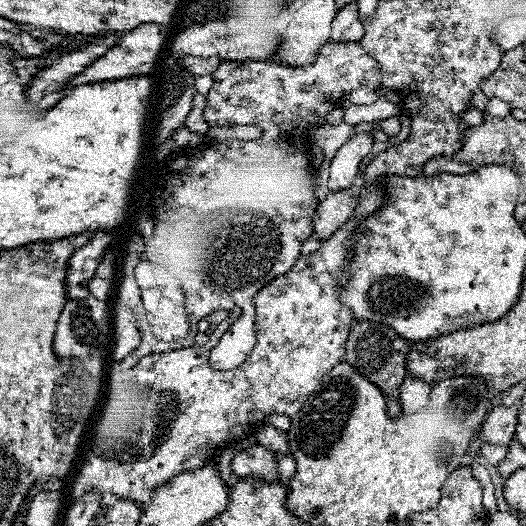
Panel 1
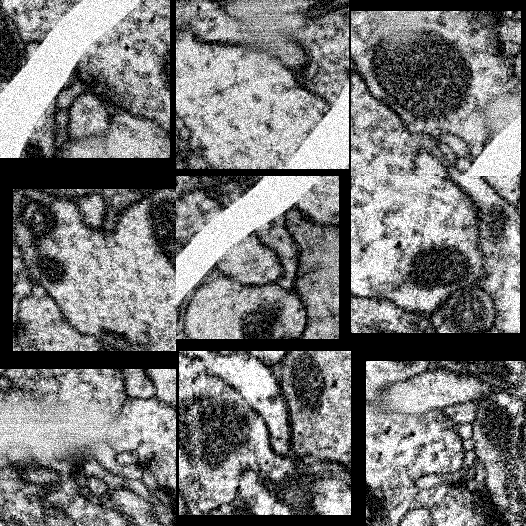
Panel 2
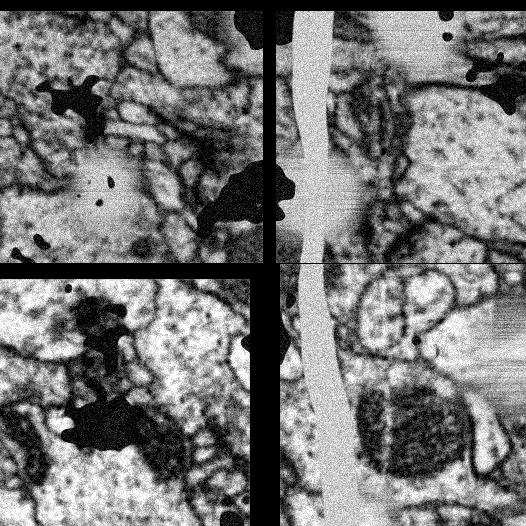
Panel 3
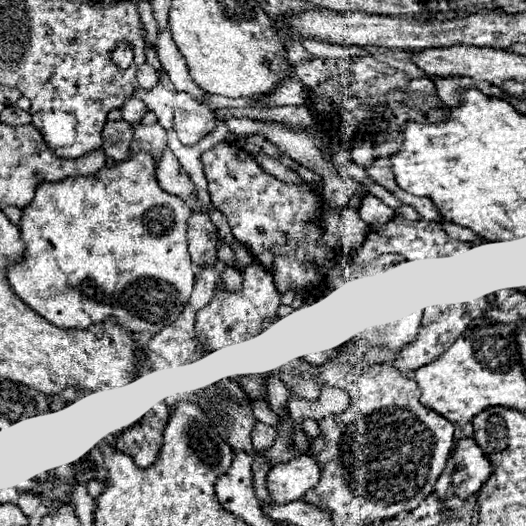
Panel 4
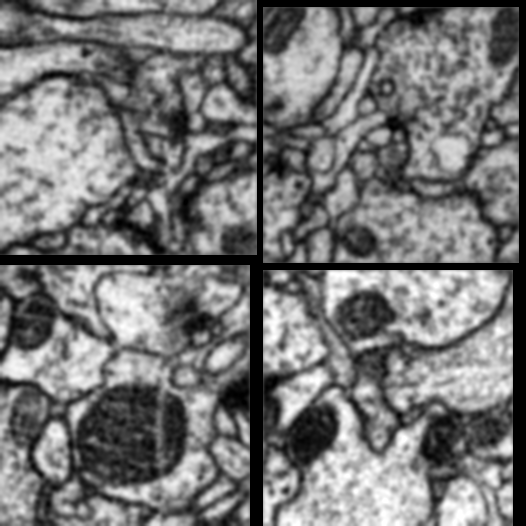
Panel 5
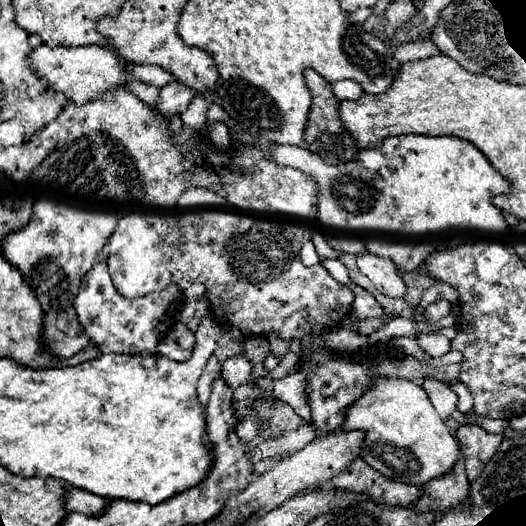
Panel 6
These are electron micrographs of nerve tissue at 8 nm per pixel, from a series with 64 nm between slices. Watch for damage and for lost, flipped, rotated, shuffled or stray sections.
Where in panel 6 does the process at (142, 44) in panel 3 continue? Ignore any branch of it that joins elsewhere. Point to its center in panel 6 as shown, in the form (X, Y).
(443, 399)

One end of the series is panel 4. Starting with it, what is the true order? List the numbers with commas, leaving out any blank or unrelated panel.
4, 5, 6, 3, 1, 2

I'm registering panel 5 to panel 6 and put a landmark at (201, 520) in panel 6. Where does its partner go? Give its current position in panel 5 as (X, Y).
(86, 37)

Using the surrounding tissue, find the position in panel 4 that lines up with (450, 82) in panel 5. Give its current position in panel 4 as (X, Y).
(63, 60)

